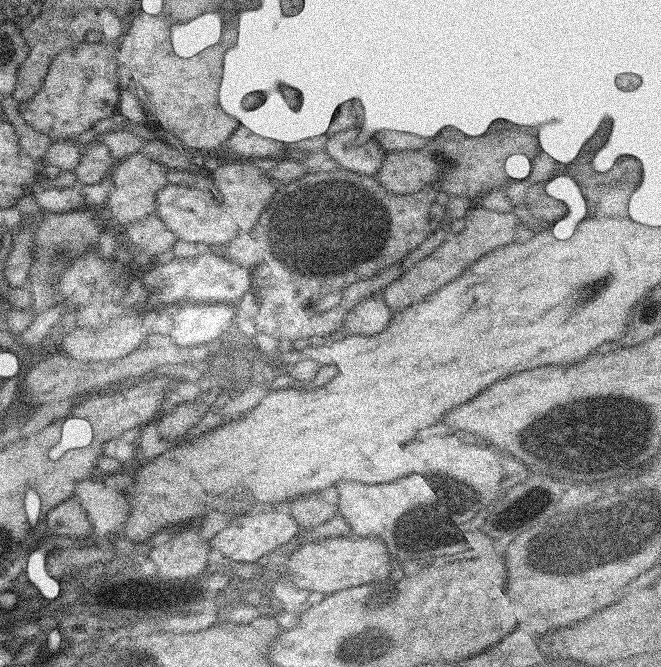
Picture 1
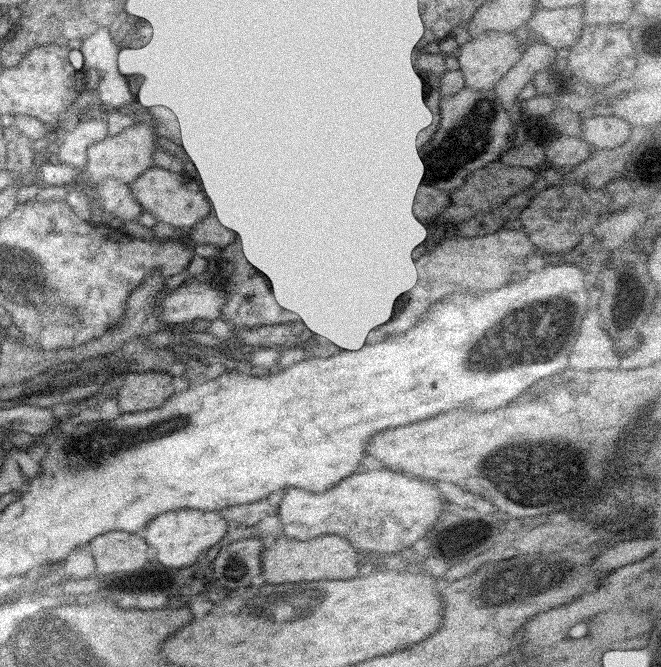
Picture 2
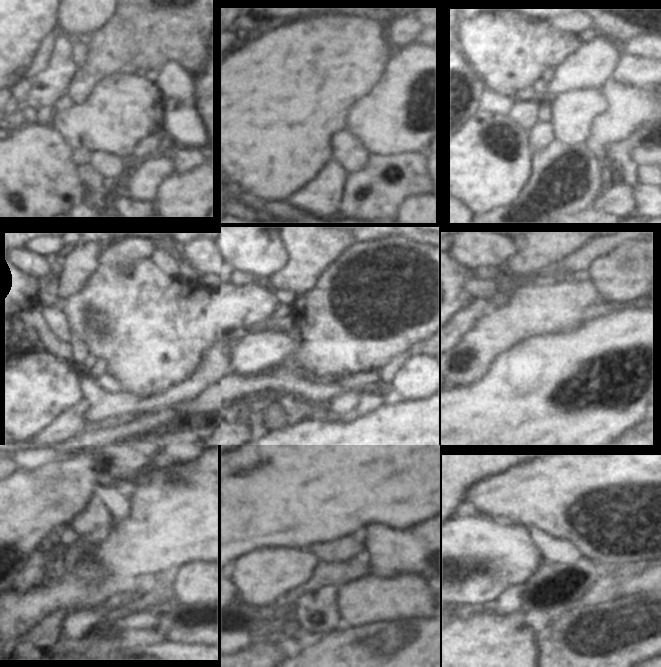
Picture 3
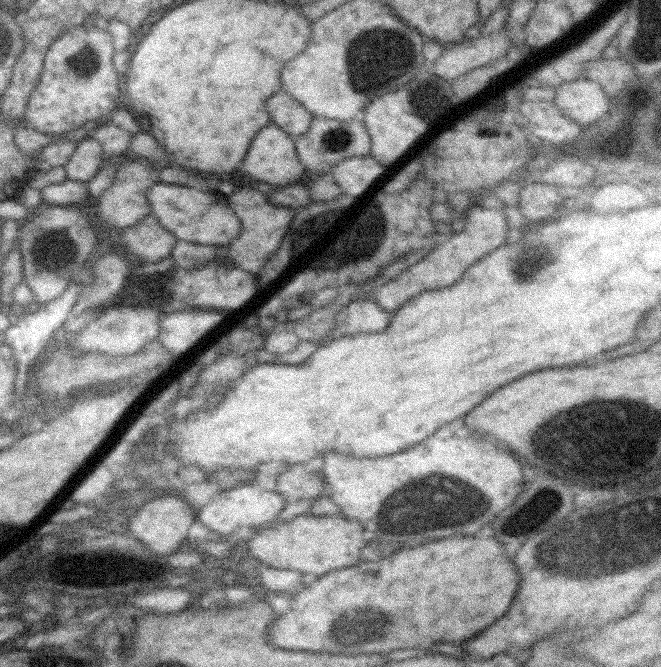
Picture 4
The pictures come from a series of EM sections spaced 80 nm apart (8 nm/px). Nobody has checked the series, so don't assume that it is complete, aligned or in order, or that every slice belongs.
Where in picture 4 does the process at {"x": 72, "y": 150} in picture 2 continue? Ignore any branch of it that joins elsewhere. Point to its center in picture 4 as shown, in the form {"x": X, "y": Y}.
{"x": 88, "y": 158}

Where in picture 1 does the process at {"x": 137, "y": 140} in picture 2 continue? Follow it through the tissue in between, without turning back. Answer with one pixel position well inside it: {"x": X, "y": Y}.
{"x": 135, "y": 182}

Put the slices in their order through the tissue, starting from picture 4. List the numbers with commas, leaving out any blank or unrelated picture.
4, 1, 3, 2

